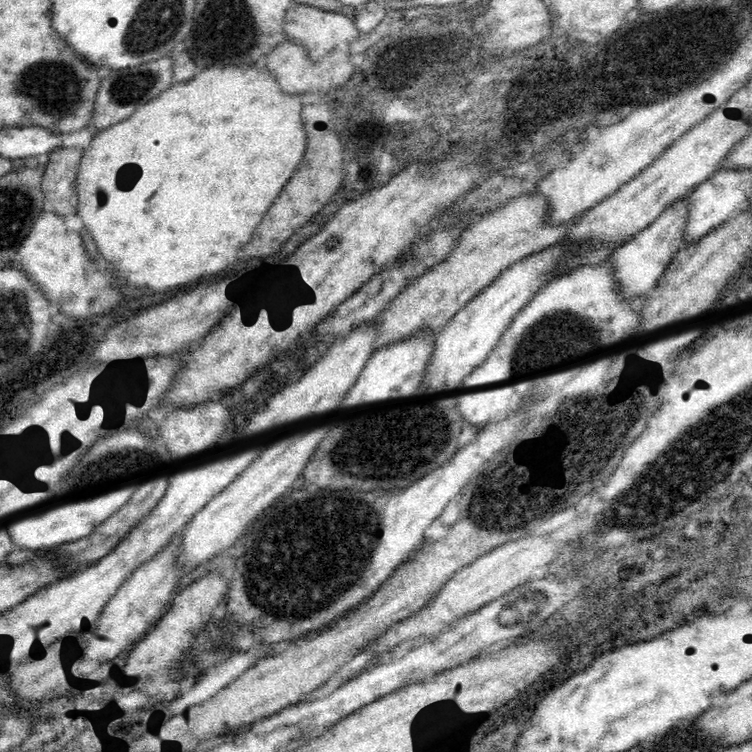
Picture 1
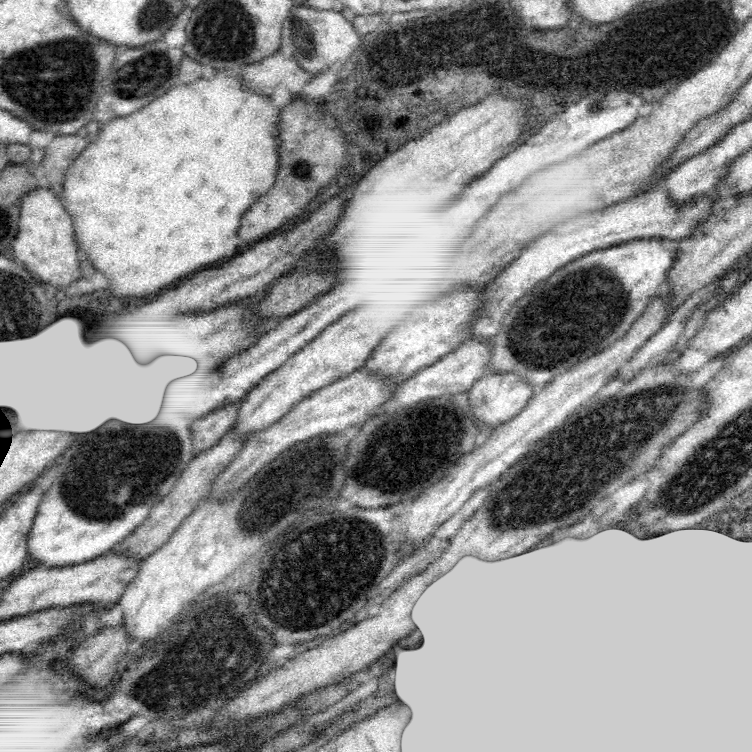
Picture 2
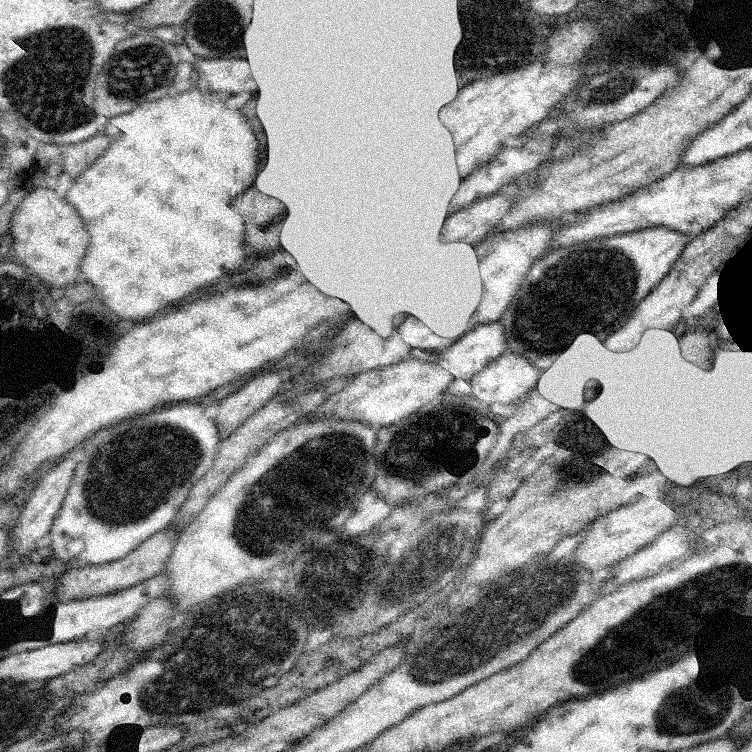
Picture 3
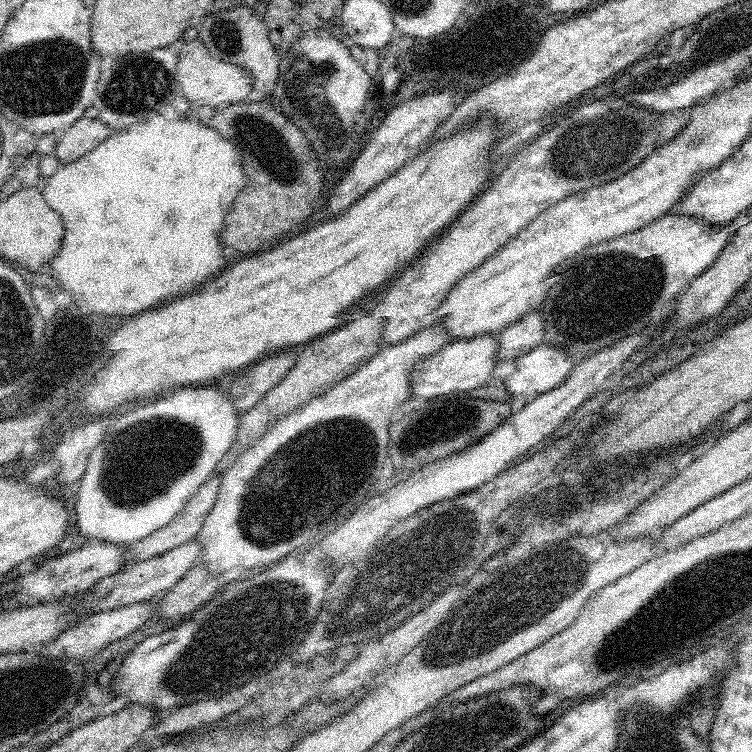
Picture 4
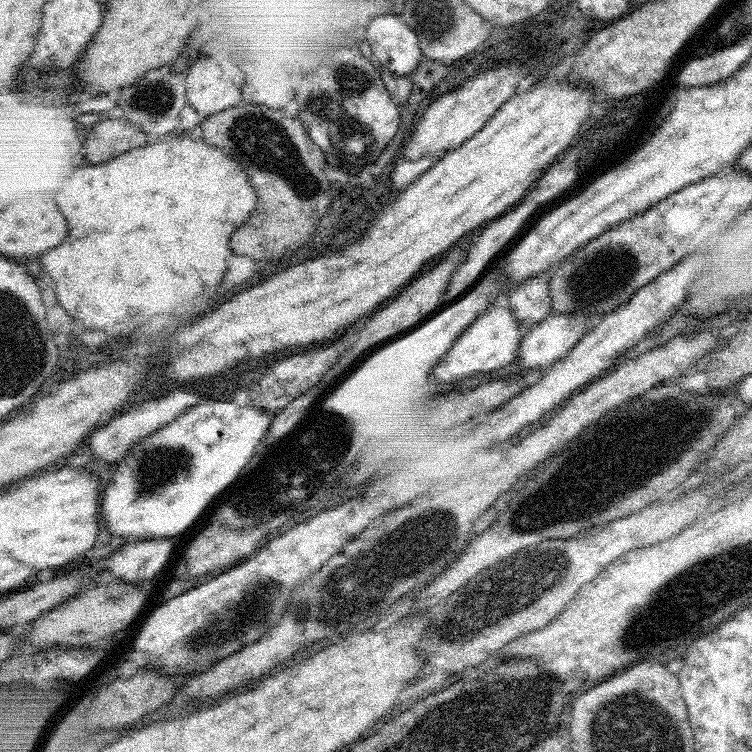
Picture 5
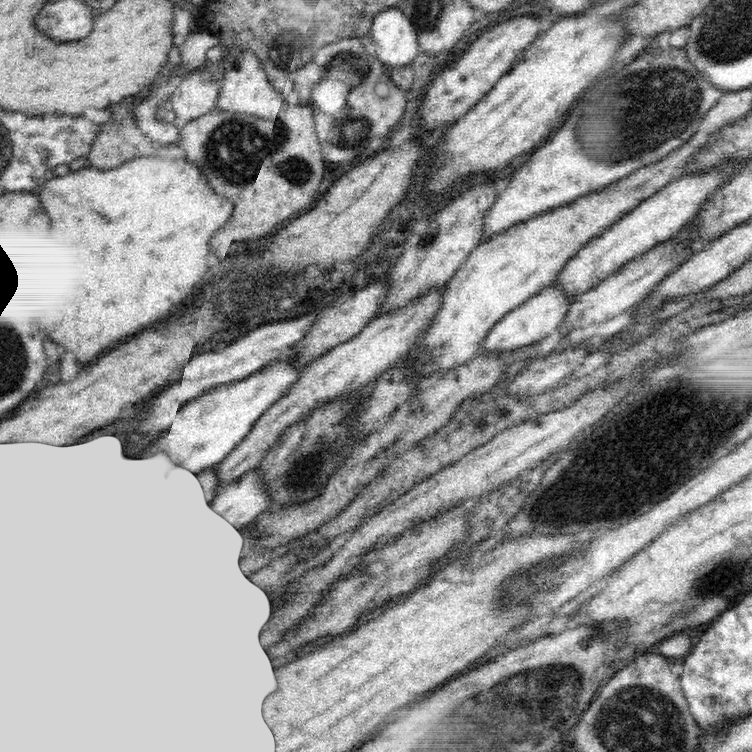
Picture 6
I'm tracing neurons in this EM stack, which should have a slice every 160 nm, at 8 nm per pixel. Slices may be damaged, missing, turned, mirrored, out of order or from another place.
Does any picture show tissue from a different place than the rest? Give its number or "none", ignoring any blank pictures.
none

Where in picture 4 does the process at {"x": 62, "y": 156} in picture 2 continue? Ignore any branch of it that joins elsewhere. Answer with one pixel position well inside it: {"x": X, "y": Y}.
{"x": 79, "y": 140}

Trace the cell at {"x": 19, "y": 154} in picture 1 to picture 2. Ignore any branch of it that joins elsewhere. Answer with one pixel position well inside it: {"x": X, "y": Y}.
{"x": 0, "y": 126}

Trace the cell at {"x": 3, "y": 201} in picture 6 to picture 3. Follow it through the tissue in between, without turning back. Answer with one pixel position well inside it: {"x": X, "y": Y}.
{"x": 49, "y": 236}

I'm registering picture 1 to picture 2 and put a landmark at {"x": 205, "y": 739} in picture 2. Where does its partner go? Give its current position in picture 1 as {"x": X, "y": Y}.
{"x": 201, "y": 729}

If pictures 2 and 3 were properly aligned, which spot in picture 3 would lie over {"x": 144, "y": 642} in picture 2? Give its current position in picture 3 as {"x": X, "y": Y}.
{"x": 153, "y": 648}

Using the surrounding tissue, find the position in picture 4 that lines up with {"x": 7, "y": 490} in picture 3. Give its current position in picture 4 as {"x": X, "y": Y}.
{"x": 7, "y": 482}

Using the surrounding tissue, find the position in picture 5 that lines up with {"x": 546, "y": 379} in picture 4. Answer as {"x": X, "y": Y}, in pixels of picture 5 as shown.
{"x": 529, "y": 374}

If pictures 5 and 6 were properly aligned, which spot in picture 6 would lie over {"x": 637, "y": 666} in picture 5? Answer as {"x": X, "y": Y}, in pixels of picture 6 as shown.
{"x": 645, "y": 659}

